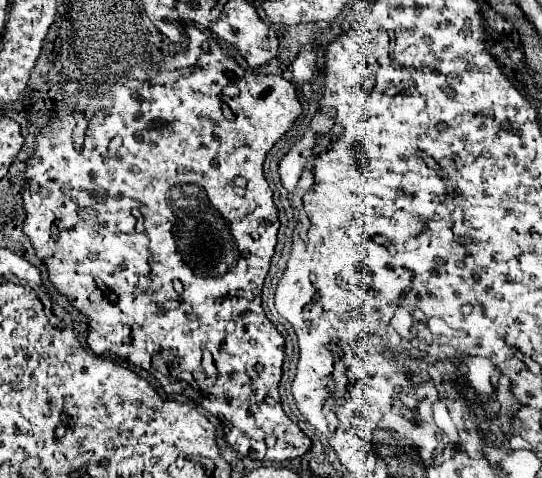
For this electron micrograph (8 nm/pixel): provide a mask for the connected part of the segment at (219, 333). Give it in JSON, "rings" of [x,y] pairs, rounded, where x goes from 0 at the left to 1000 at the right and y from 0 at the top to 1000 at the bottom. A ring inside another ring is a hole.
{"rings":[[[343,44],[339,48],[339,73],[347,77],[343,82],[343,90],[339,94],[325,94],[325,98],[332,98],[332,107],[328,111],[314,111],[310,119],[303,119],[303,140],[292,140],[292,144],[280,144],[280,149],[266,149],[266,144],[251,144],[251,153],[236,153],[236,161],[232,161],[232,169],[218,169],[218,174],[210,174],[210,178],[192,178],[192,182],[185,182],[185,186],[177,186],[173,195],[162,195],[155,182],[148,182],[140,169],[125,169],[122,174],[122,207],[114,211],[114,215],[107,215],[103,220],[103,232],[107,232],[107,245],[96,245],[92,249],[92,257],[85,262],[85,266],[77,266],[77,278],[70,282],[70,308],[66,308],[66,316],[63,316],[63,324],[55,328],[55,337],[52,337],[52,354],[48,354],[48,370],[52,370],[52,391],[48,391],[48,400],[44,400],[44,437],[48,437],[48,462],[44,462],[44,487],[52,492],[52,500],[59,504],[59,513],[63,513],[63,521],[66,521],[66,529],[74,533],[74,542],[85,550],[85,559],[89,559],[89,575],[92,575],[92,588],[96,588],[96,596],[114,613],[114,617],[122,617],[125,621],[125,630],[140,642],[140,646],[148,646],[151,655],[159,655],[159,663],[162,663],[162,676],[166,676],[166,697],[162,697],[162,722],[166,722],[166,730],[177,738],[177,743],[192,743],[192,738],[210,738],[210,743],[218,743],[218,747],[225,747],[225,751],[232,751],[232,755],[240,755],[244,764],[251,764],[251,768],[262,768],[266,776],[273,776],[273,780],[280,780],[284,789],[288,789],[288,797],[303,810],[303,818],[310,822],[310,826],[321,826],[325,818],[321,818],[321,801],[332,801],[332,793],[325,789],[325,780],[321,774],[330,776],[349,776],[358,785],[358,797],[369,805],[369,814],[384,814],[384,822],[391,822],[395,818],[395,826],[399,826],[399,839],[402,839],[402,860],[424,881],[428,887],[428,904],[426,908],[434,912],[415,912],[415,921],[426,931],[443,952],[450,956],[459,956],[461,960],[480,960],[480,964],[528,964],[528,960],[546,960],[546,956],[557,956],[568,939],[572,939],[572,918],[550,897],[550,889],[520,860],[520,847],[517,847],[517,826],[513,826],[513,801],[517,801],[517,789],[520,789],[520,755],[524,755],[524,705],[513,697],[513,688],[506,684],[506,676],[487,659],[487,651],[483,651],[483,638],[480,638],[480,609],[483,609],[483,592],[487,592],[487,579],[494,575],[494,563],[498,563],[498,542],[502,542],[502,529],[506,529],[506,517],[509,517],[509,487],[513,487],[513,475],[517,475],[517,467],[513,467],[513,441],[509,441],[509,433],[506,433],[506,421],[502,421],[502,395],[498,395],[498,387],[494,387],[494,379],[491,379],[491,370],[487,370],[487,354],[483,354],[483,345],[487,345],[487,333],[491,333],[491,324],[494,324],[494,316],[506,308],[506,299],[520,287],[520,282],[528,282],[535,270],[539,270],[539,257],[554,245],[554,236],[557,236],[557,220],[550,215],[550,203],[546,203],[546,186],[542,186],[542,178],[535,174],[535,169],[528,169],[528,165],[520,165],[520,161],[506,161],[506,157],[487,157],[487,153],[469,153],[469,149],[450,149],[421,111],[413,111],[410,103],[406,103],[406,94],[402,94],[402,86],[391,77],[391,69],[384,69],[384,61],[369,61],[369,56],[358,56],[358,52],[373,48],[351,48],[351,44]],[[244,441],[258,441],[262,446],[262,458],[266,458],[266,483],[262,487],[251,487],[251,454],[247,454],[247,446]],[[96,475],[103,475],[107,479],[107,496],[100,500],[96,496]],[[177,584],[188,584],[199,600],[203,600],[203,609],[210,609],[214,617],[218,617],[218,626],[214,626],[214,634],[207,634],[203,626],[192,626],[192,617],[188,617],[188,609],[181,605],[181,596],[177,596]],[[321,584],[332,584],[336,592],[339,592],[339,613],[336,617],[328,617],[325,609],[321,609],[321,600],[317,600],[317,588]],[[314,630],[321,630],[325,634],[325,642],[317,642],[317,646],[303,646],[303,638],[306,634],[314,634]],[[314,730],[321,730],[321,734],[328,734],[328,751],[323,759],[310,768],[310,785],[299,785],[295,776],[277,776],[280,772],[280,747],[284,743],[295,743],[295,738],[303,738],[303,734],[314,734]],[[376,734],[387,734],[391,738],[391,751],[395,751],[395,764],[399,764],[399,776],[402,776],[402,789],[395,793],[395,801],[391,797],[384,797],[380,793],[380,785],[373,785],[373,776],[369,776],[369,768],[365,768],[365,759],[369,759],[369,751],[373,751],[373,738]]]}

